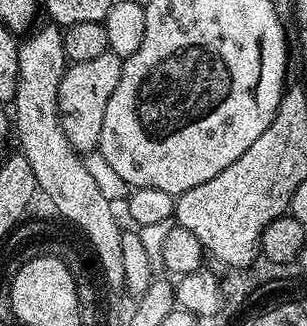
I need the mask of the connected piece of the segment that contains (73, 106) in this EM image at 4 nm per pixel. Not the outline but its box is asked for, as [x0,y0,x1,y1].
[57,52,122,155]

